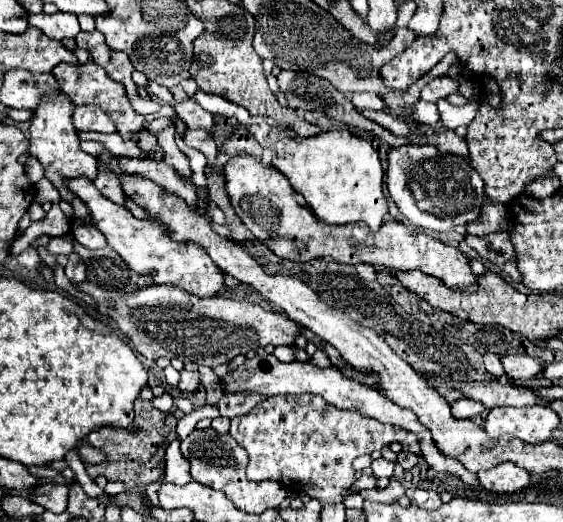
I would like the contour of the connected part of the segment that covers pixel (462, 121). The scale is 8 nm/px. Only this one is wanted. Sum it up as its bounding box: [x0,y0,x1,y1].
[437,99,477,129]

